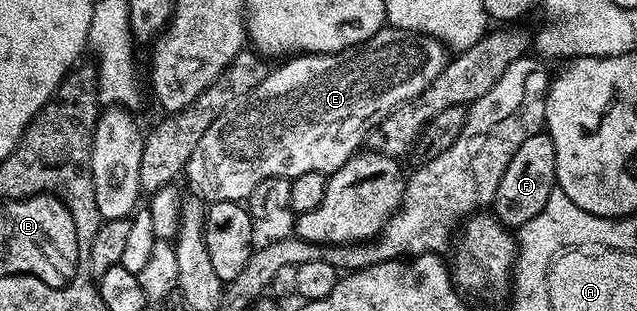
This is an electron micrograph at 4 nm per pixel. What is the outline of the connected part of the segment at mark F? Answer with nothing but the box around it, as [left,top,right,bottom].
[490,133,557,229]

